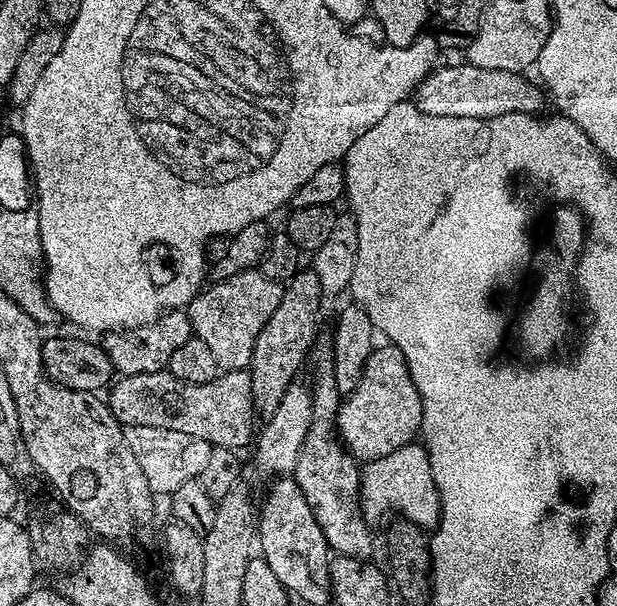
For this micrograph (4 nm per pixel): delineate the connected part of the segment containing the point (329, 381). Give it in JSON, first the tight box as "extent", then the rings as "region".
{"extent":[292,337,374,559],"region":[[[319,337],[308,355],[308,362],[309,365],[314,365],[315,374],[310,396],[310,427],[300,448],[300,456],[294,465],[292,477],[302,490],[304,500],[308,500],[316,516],[316,524],[320,524],[331,551],[335,555],[353,554],[356,558],[365,559],[369,555],[366,553],[374,546],[374,538],[365,526],[367,523],[356,497],[356,491],[360,486],[359,463],[347,453],[343,443],[336,437],[340,395],[334,379],[333,341],[329,337]]]}

